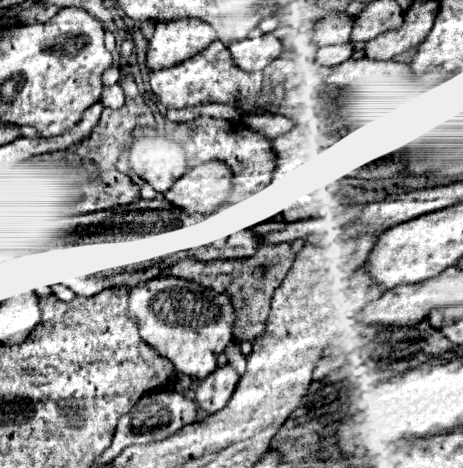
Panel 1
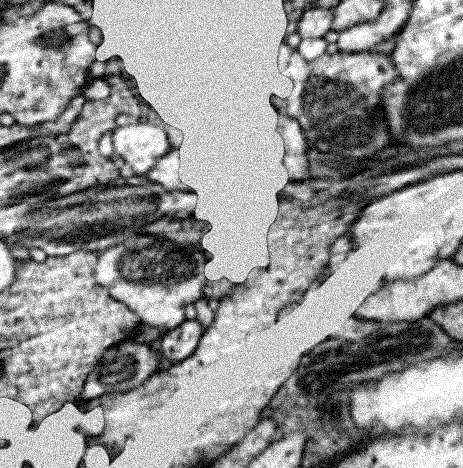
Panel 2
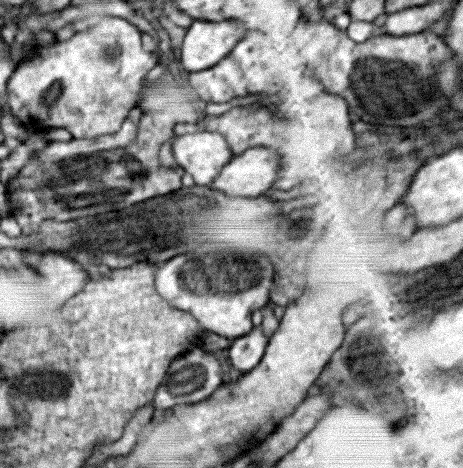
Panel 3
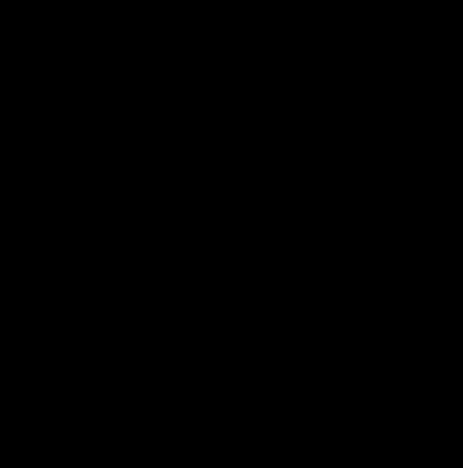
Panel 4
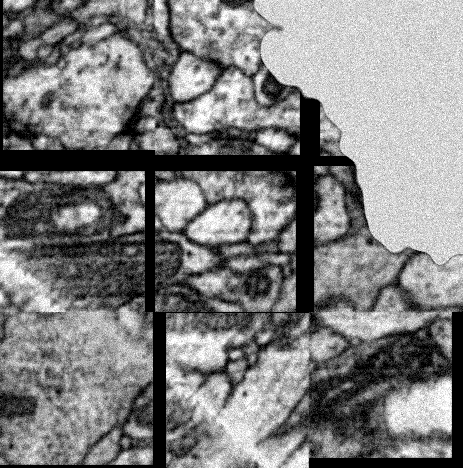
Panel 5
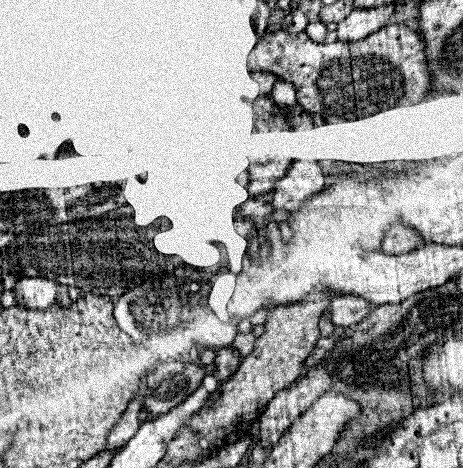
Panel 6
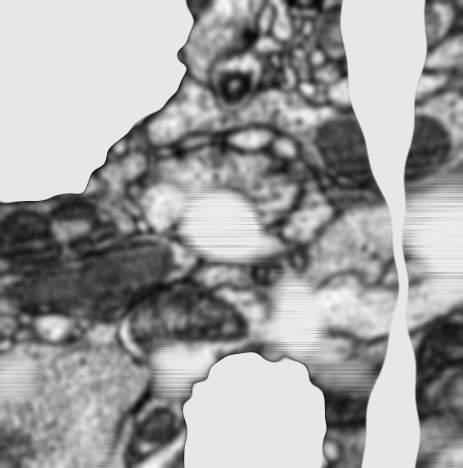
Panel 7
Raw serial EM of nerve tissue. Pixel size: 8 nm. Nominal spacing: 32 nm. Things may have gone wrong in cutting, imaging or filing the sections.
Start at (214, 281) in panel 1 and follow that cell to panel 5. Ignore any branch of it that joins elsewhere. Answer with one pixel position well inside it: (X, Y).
(257, 291)

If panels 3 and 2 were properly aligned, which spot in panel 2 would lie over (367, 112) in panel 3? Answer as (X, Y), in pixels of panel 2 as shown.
(323, 139)

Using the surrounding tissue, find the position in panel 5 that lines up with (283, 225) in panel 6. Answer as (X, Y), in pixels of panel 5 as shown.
(284, 270)

